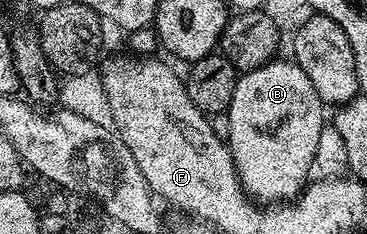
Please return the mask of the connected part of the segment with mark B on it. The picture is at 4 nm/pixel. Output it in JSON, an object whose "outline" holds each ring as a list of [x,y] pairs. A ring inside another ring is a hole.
{"outline":[[[276,57],[257,69],[240,74],[233,89],[233,101],[225,112],[225,120],[227,119],[225,142],[231,148],[239,183],[252,200],[263,205],[282,205],[294,200],[307,186],[309,182],[307,174],[312,174],[317,153],[317,137],[321,137],[321,129],[325,125],[323,111],[325,104],[317,97],[313,81],[305,77],[305,73],[294,61],[286,63],[283,57]]]}

